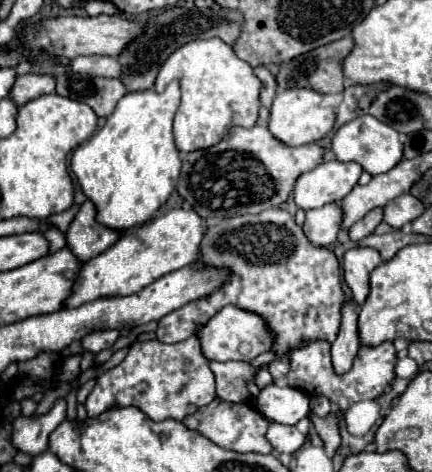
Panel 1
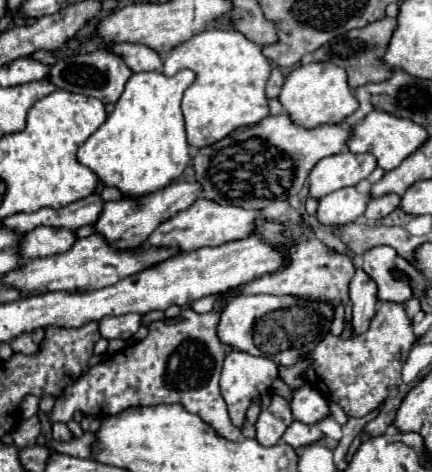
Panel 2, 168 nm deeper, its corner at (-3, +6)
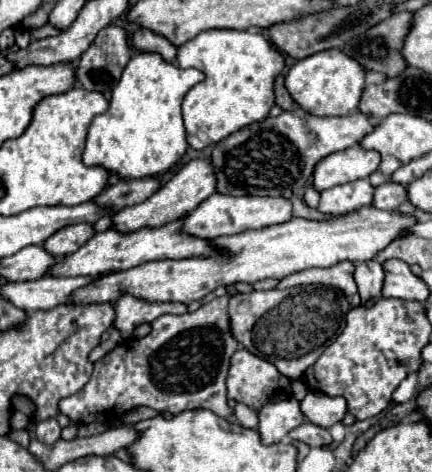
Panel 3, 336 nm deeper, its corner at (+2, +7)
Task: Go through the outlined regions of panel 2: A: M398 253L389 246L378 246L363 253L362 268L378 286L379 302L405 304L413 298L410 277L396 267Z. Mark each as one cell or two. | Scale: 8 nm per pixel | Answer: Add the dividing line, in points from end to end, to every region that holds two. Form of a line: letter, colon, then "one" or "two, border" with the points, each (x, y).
A: one

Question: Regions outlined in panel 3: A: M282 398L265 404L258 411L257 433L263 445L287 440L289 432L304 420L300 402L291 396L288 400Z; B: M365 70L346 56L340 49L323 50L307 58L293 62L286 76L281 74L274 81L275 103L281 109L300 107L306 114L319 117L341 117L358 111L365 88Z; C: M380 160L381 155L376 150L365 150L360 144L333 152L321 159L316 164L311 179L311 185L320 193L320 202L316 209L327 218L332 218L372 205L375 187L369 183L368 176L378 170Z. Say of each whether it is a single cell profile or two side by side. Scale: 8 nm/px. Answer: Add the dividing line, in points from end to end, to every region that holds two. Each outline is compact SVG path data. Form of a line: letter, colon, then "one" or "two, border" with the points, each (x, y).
A: one
B: two, border (284, 77), (284, 88), (296, 106)
C: two, border (367, 179), (354, 179), (346, 183), (333, 185), (319, 192)

